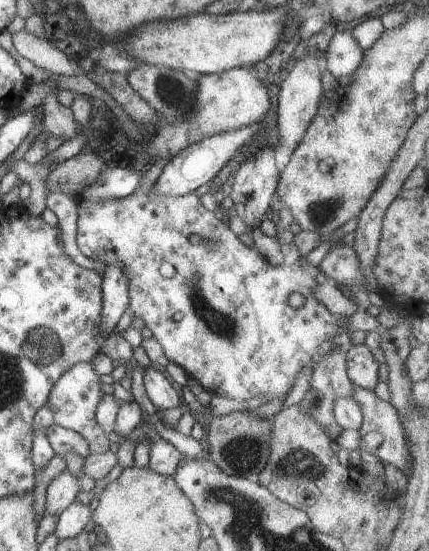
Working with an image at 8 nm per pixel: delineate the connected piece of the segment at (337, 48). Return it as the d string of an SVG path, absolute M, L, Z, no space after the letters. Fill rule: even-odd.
M345 27L330 39L326 52L326 69L335 77L351 75L363 59L364 49L359 45L355 36Z

